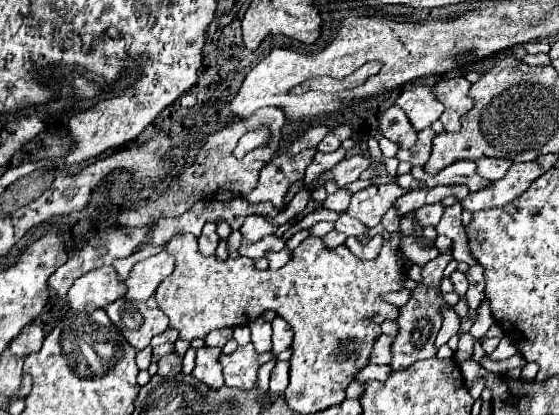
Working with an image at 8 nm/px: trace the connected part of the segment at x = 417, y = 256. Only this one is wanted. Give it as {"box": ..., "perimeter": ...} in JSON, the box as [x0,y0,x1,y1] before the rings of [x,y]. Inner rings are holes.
{"box":[403,237,439,265],"perimeter":[[[405,237],[403,241],[403,255],[415,263],[415,265],[425,265],[427,261],[435,259],[439,255],[439,251],[433,247],[433,249],[421,249],[417,243],[415,243],[415,237]]]}

